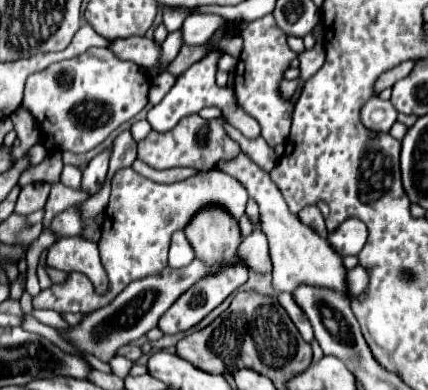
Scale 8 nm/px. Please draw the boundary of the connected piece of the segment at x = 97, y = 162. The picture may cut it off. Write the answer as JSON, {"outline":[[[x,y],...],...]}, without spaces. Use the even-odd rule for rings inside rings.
{"outline":[[[104,149],[102,153],[98,153],[84,169],[84,177],[82,177],[82,189],[88,191],[90,195],[94,195],[102,181],[106,179],[106,171],[108,171],[108,159],[110,159],[110,149]]]}

